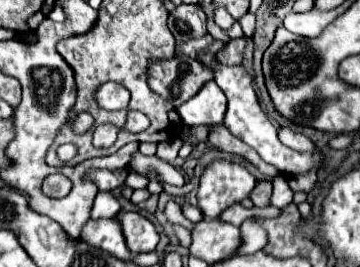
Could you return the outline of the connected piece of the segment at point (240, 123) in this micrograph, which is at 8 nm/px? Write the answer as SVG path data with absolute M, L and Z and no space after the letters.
M205 51L199 53L199 61L205 63L205 65L211 65L211 67L215 69L215 81L217 81L217 85L223 89L223 93L227 95L229 105L227 105L227 113L225 113L225 119L223 119L225 127L231 129L231 133L233 133L235 137L239 137L241 141L245 141L247 145L251 145L251 147L263 157L263 161L275 165L283 175L305 173L305 171L309 171L309 169L315 167L315 165L317 165L317 167L323 165L323 155L321 155L319 149L317 149L315 153L297 153L297 151L285 147L285 145L279 141L273 123L267 119L265 111L259 107L257 95L255 95L255 91L253 91L251 75L249 75L243 67L239 67L239 65L235 65L235 67L219 65L217 59L215 59L211 53L205 53Z

